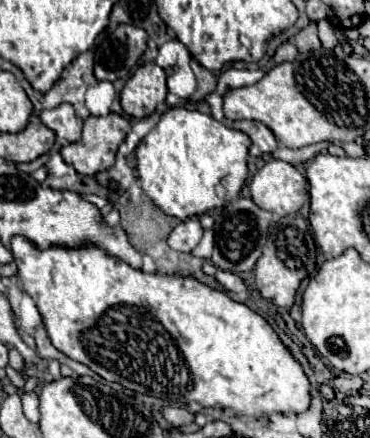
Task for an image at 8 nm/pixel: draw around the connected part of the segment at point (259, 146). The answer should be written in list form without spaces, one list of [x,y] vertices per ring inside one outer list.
[[[233,121],[233,127],[251,137],[253,145],[249,149],[249,155],[259,157],[265,153],[273,153],[277,149],[277,139],[275,139],[273,131],[259,121]]]

